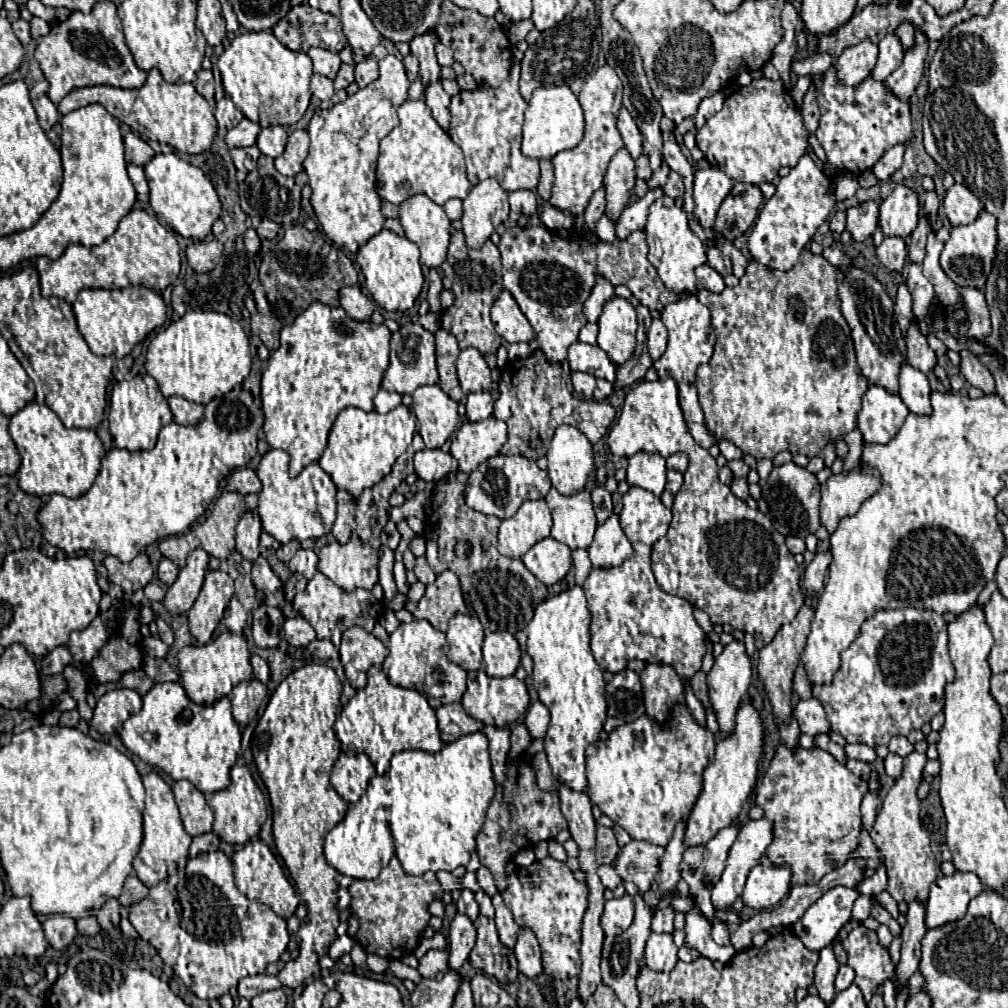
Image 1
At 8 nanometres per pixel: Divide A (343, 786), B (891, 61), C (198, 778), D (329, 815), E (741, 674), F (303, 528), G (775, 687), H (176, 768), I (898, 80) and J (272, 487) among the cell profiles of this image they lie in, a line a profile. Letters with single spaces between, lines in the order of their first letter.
A
B
C H
D
E
F J
G
I

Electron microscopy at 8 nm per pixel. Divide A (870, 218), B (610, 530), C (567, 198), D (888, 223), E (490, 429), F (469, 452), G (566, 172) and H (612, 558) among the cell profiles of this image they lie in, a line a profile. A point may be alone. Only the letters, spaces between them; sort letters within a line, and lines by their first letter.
A
B H
C G
D
E F

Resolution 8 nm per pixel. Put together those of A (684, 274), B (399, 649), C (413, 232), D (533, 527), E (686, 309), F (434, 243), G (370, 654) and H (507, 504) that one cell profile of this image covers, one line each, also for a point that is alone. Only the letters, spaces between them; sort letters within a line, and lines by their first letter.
A
B
C F
D
E
G
H

